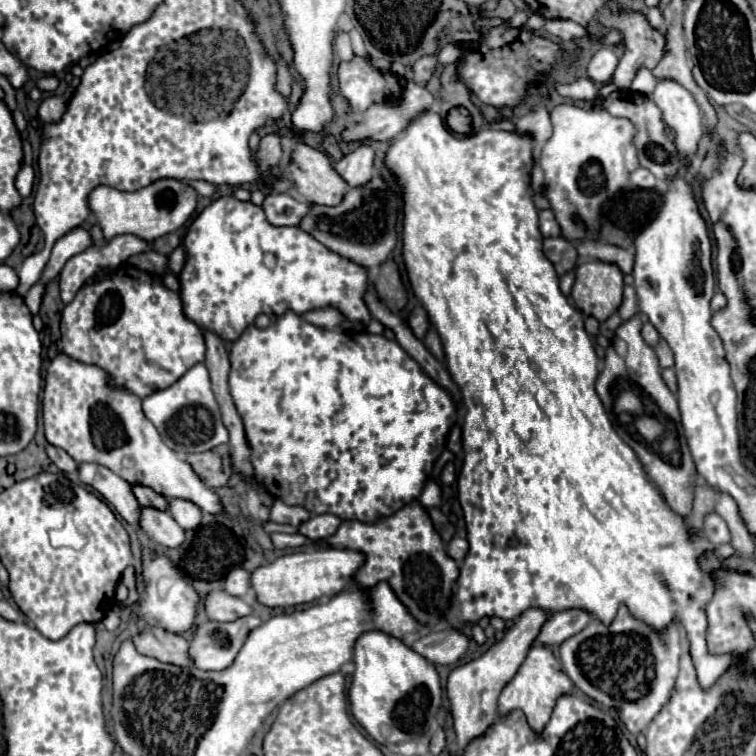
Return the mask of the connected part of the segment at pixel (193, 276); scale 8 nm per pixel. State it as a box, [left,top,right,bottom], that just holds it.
[179,196,371,342]

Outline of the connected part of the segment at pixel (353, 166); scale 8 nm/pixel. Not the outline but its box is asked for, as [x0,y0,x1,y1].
[333,144,375,188]

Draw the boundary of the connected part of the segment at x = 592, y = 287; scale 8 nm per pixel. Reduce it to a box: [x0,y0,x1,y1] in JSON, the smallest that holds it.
[573,262,623,322]

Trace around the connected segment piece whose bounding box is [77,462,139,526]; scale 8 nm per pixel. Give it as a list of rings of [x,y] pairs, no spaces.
[[[91,462],[79,464],[77,472],[79,472],[81,482],[95,488],[107,502],[111,502],[115,506],[115,510],[129,524],[133,524],[133,526],[137,524],[137,520],[139,520],[139,502],[135,500],[135,496],[131,492],[131,484],[127,484],[127,480],[123,480],[121,476],[111,472],[107,466],[91,464]]]

